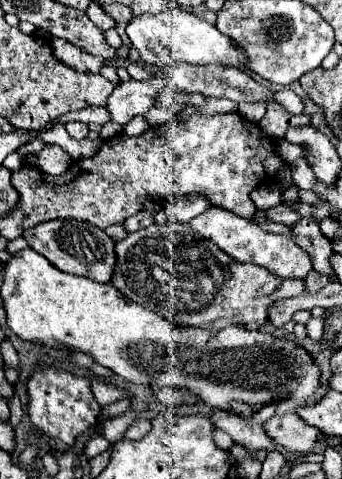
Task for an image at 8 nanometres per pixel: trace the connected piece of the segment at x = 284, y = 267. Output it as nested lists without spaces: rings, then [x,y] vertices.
[[[211,206],[205,212],[201,212],[199,216],[195,216],[189,224],[191,224],[191,228],[195,228],[195,232],[199,232],[201,236],[207,236],[207,240],[219,244],[219,248],[223,248],[223,252],[227,252],[231,258],[235,258],[239,262],[263,266],[271,274],[303,280],[303,276],[307,276],[307,272],[313,268],[307,252],[303,252],[303,248],[299,248],[293,240],[287,240],[287,236],[267,234],[259,226],[255,226],[255,222],[245,220],[237,214],[231,214],[225,208]]]

